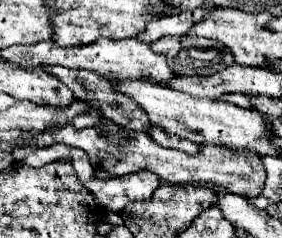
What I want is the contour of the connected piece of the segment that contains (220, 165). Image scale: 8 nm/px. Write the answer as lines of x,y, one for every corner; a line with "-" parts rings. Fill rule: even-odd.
66,124
62,128
52,128
48,130
54,142
64,142
68,146
82,148
88,156
94,168
110,172
110,176
124,176
132,174
138,170
150,170
156,172
164,182
170,184
216,184
232,194
256,198
262,192
264,180
266,180
266,170
262,166
262,160
258,154
246,152
246,150
230,150
226,146
214,146
214,144
202,144
202,150
198,156
188,156
178,150
162,148
158,146
148,134
142,132
132,132
130,134
130,144
116,148
110,146
98,132
98,128
84,128
76,130
72,124

